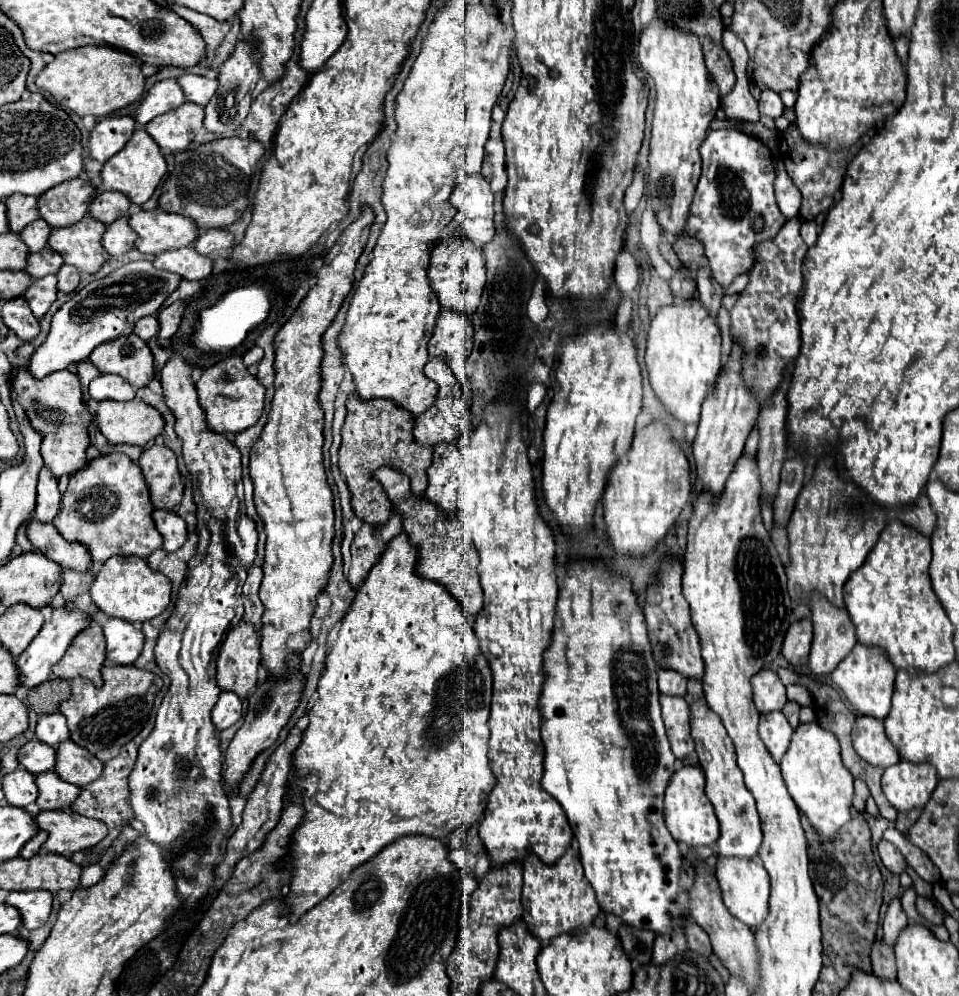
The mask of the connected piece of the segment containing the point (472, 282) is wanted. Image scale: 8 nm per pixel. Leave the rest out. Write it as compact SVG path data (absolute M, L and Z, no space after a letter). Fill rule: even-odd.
M446 237L438 243L430 257L430 267L428 267L428 279L430 287L438 297L438 303L450 311L458 311L462 315L472 315L482 297L482 289L486 283L486 269L484 269L484 257L482 251L472 247L470 241L460 239L460 237Z

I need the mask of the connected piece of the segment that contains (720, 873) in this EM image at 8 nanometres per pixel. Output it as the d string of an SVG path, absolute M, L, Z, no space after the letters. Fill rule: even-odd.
M718 857L716 863L716 879L722 889L722 899L728 911L738 917L748 927L756 927L764 921L768 913L768 895L770 895L770 881L766 869L760 865L758 859L742 859L742 857Z

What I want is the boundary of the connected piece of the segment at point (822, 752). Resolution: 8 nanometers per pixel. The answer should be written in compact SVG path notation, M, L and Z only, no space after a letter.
M800 723L792 733L792 741L780 761L780 769L798 809L808 815L810 823L822 835L832 837L846 821L850 821L854 779L842 765L840 743L834 733L822 729L818 723Z

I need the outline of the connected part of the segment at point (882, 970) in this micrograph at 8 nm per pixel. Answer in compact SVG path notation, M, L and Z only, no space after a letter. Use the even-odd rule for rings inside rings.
M876 939L872 945L872 971L882 979L896 979L896 957L894 949L886 945L882 939Z

